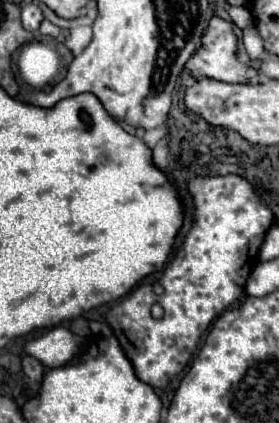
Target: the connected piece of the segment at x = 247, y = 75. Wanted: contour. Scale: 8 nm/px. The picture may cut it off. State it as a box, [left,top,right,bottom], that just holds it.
[186,17,260,83]

